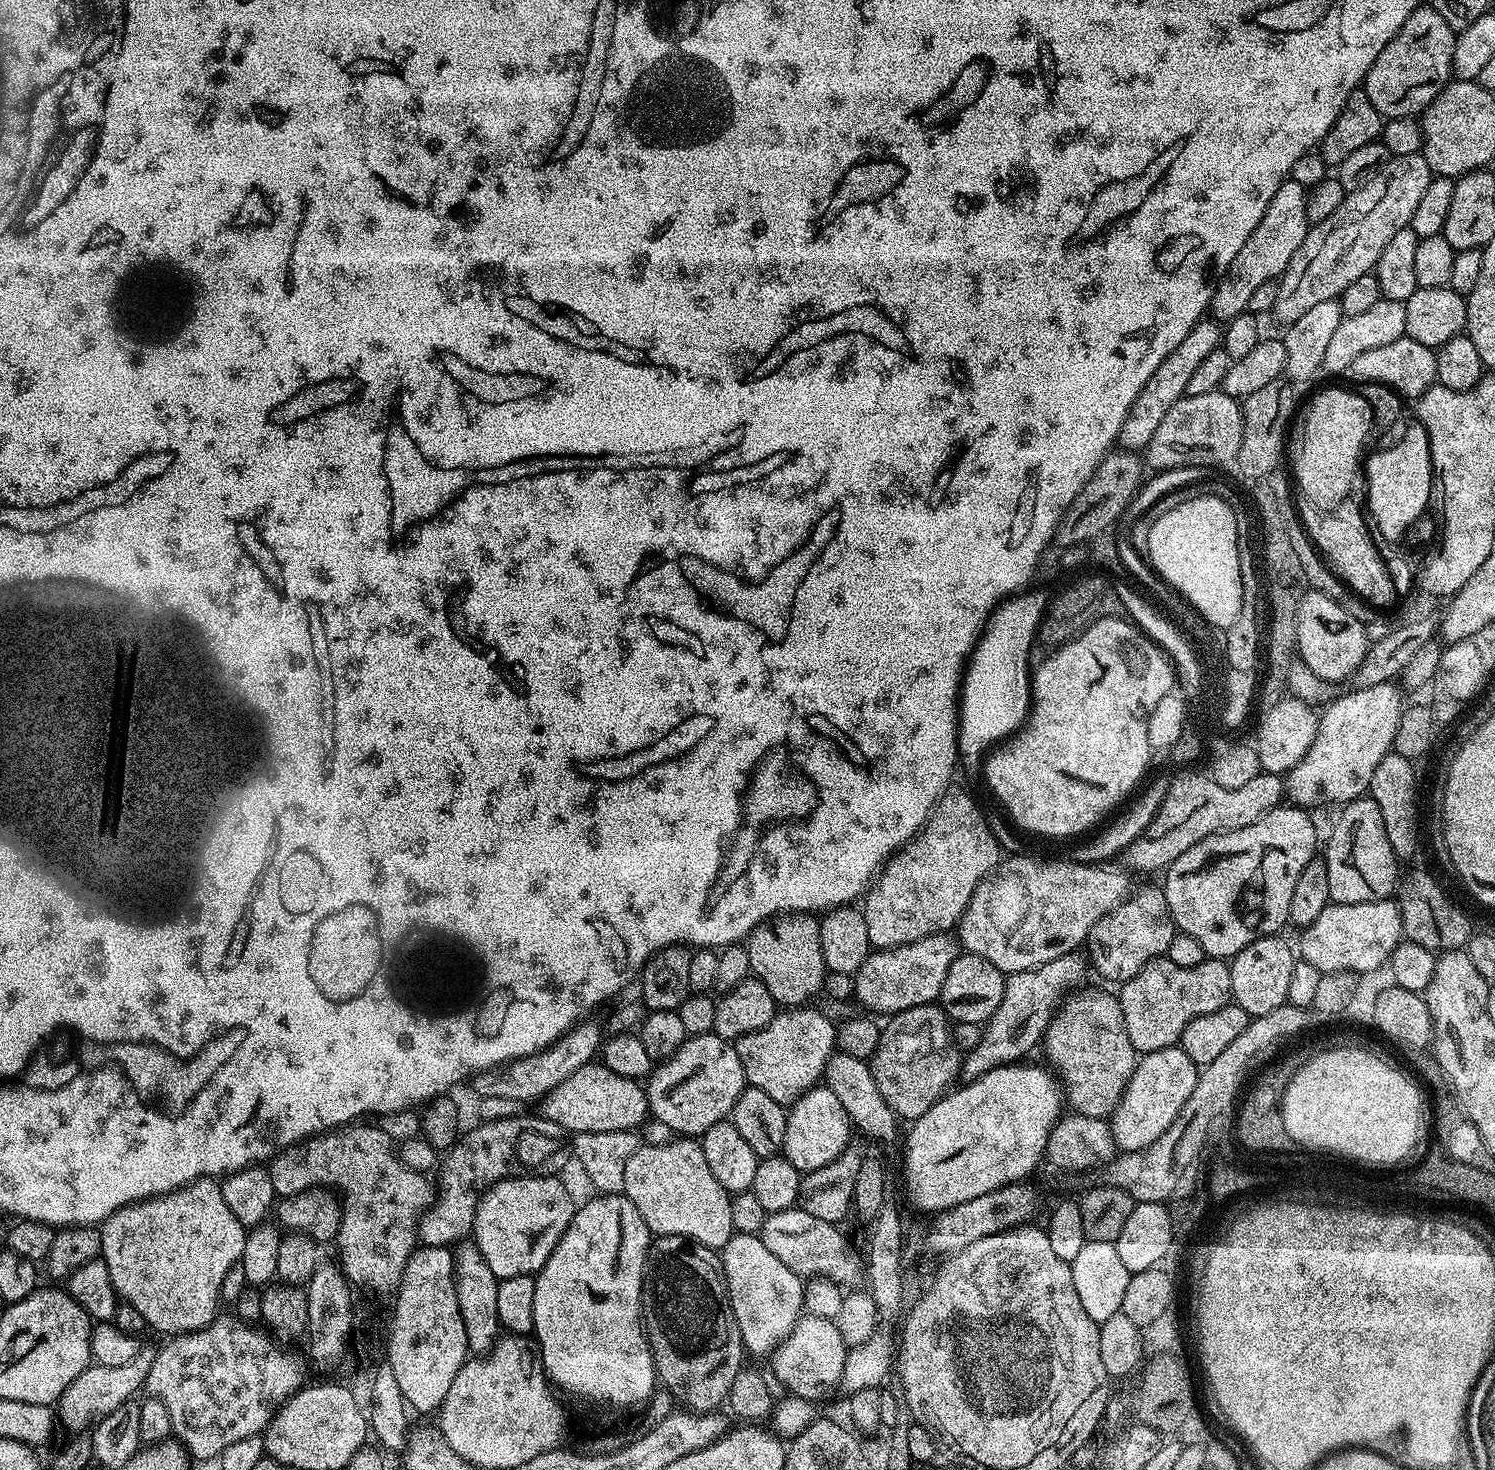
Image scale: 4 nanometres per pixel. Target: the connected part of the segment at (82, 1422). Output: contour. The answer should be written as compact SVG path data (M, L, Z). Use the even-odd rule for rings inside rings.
M142 1346L134 1359L126 1366L102 1366L98 1363L89 1364L70 1386L60 1395L58 1401L58 1418L69 1428L69 1433L80 1434L91 1429L93 1425L104 1419L112 1411L118 1410L124 1403L131 1401L139 1388L143 1389L150 1378L150 1366L154 1366L156 1348ZM60 1408L60 1412L59 1412Z

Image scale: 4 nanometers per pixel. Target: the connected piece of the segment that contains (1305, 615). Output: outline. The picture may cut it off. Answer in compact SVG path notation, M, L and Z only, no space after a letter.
M1312 595L1298 606L1294 617L1300 621L1300 642L1296 647L1299 659L1320 680L1344 680L1353 677L1364 661L1369 650L1369 642L1362 622L1346 616L1335 604L1322 596Z

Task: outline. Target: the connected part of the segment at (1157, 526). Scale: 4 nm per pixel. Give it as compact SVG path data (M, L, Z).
M1192 496L1166 509L1148 532L1146 556L1157 576L1173 593L1181 592L1206 623L1225 630L1239 618L1244 604L1238 526L1234 510L1220 496Z

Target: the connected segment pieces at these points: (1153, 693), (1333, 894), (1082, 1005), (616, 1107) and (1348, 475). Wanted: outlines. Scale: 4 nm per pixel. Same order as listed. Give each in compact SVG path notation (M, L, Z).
M1116 614L1101 616L1068 643L1060 645L1048 654L1045 661L1031 673L1030 707L1027 720L1007 740L995 745L983 761L982 773L984 772L985 778L988 779L989 790L1004 803L1005 810L1016 819L1017 826L1025 828L1028 832L1037 832L1040 836L1076 836L1079 832L1094 827L1115 804L1122 803L1129 795L1128 800L1133 795L1132 787L1143 778L1144 771L1148 768L1148 759L1154 756L1153 748L1148 745L1149 713L1155 710L1158 702L1161 702L1164 695L1171 693L1173 688L1174 668L1159 645L1145 636L1132 620L1121 618Z
M1371 798L1349 800L1328 836L1328 849L1322 852L1326 874L1330 874L1330 901L1333 904L1378 903L1389 899L1398 887L1398 861L1386 838L1382 810Z
M1088 988L1085 992L1075 992L1073 991L1057 1007L1052 1020L1048 1023L1048 1029L1044 1031L1042 1049L1044 1048L1044 1056L1048 1059L1047 1067L1054 1073L1062 1089L1062 1096L1067 1107L1069 1104L1072 1107L1069 1109L1077 1116L1089 1116L1102 1120L1111 1117L1120 1101L1124 1087L1130 1082L1136 1069L1138 1053L1130 1042L1130 1034L1126 1034L1122 1006L1113 993L1111 996L1100 988Z
M593 1062L574 1070L570 1078L548 1092L542 1101L542 1107L544 1119L562 1126L569 1134L636 1130L650 1116L645 1089L635 1080L614 1074L614 1070L610 1070L602 1062Z
M1324 388L1321 392L1316 392L1308 401L1303 401L1302 407L1294 417L1294 423L1290 428L1290 435L1286 440L1286 460L1290 465L1290 476L1300 487L1300 496L1309 500L1314 506L1318 506L1320 511L1328 512L1336 508L1344 500L1353 495L1352 483L1356 480L1356 471L1361 471L1362 456L1360 451L1364 448L1364 443L1368 440L1368 431L1373 431L1374 421L1370 402L1362 398L1359 391L1348 388Z

